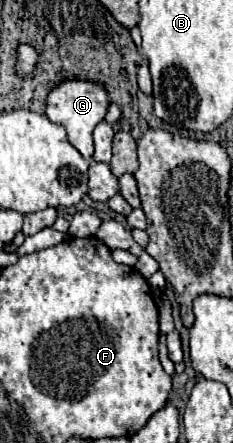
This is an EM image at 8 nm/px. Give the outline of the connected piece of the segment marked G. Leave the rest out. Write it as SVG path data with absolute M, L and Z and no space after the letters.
M66 79L50 89L46 95L46 117L52 123L60 123L68 131L68 141L82 153L86 161L92 161L92 129L104 119L110 105L108 91L102 83Z

